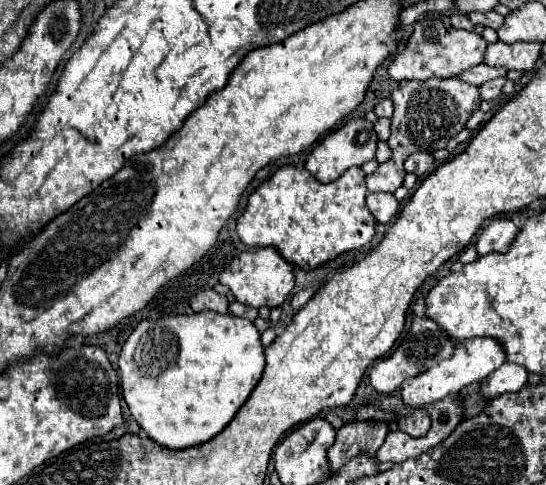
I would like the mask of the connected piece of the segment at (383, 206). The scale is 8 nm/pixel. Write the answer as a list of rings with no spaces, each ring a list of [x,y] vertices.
[[[368,193],[366,205],[378,223],[390,223],[398,213],[398,201],[392,193]]]

